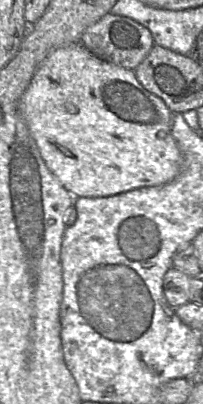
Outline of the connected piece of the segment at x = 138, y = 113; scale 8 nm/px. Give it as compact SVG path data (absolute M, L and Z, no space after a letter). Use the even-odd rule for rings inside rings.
M81 42L53 50L40 63L20 99L19 110L46 166L75 198L109 197L140 188L161 186L171 182L180 172L182 156L172 135L173 115L163 100L143 88L136 79L134 71L102 61L88 51Z

